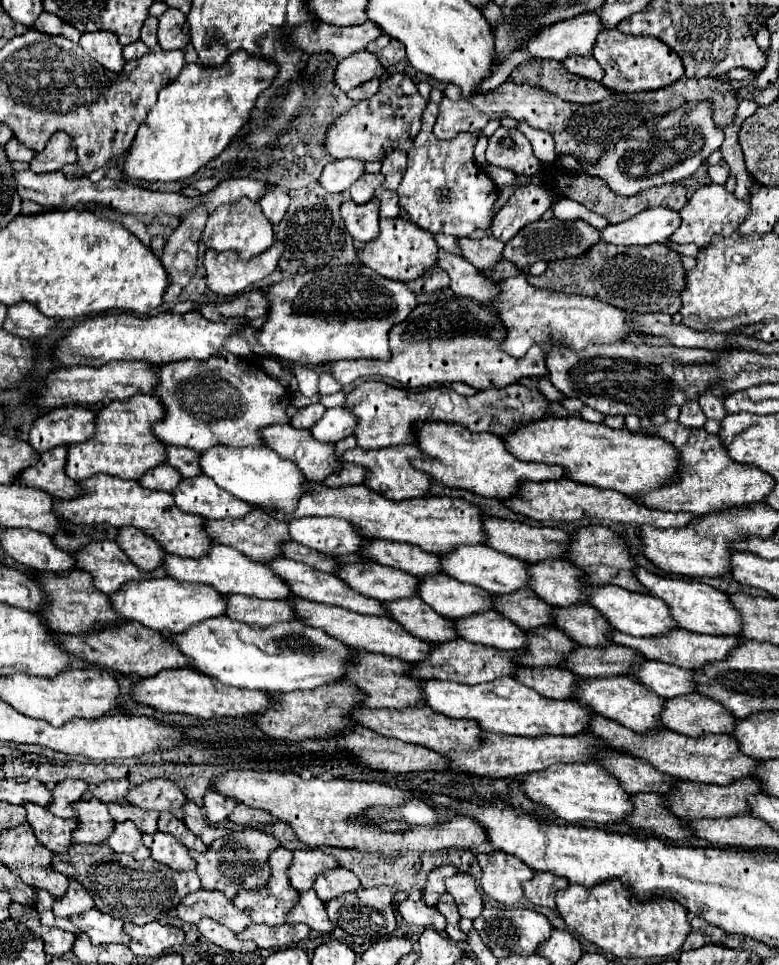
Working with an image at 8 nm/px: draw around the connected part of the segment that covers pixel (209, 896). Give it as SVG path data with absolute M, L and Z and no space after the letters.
M198 890L198 892L182 898L176 910L178 910L178 918L188 924L196 924L204 916L208 916L208 918L220 922L222 926L230 928L236 934L242 932L252 922L250 916L246 916L246 912L238 910L236 906L232 906L232 902L226 900L226 896L222 896L222 892Z

